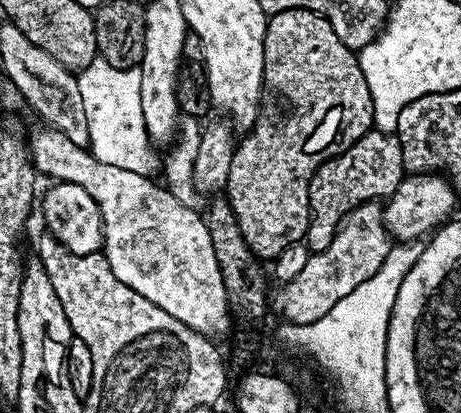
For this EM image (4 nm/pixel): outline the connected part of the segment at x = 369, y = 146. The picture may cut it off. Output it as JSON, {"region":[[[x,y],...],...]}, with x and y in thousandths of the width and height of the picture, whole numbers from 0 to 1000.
{"region":[[[805,315],[787,324],[753,368],[707,387],[672,443],[672,545],[659,588],[675,613],[711,605],[720,576],[759,511],[785,494],[829,489],[876,433],[872,356],[861,327]]]}

